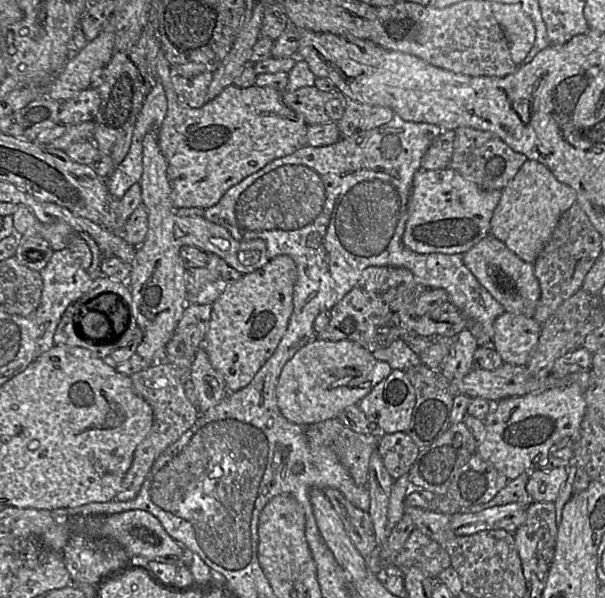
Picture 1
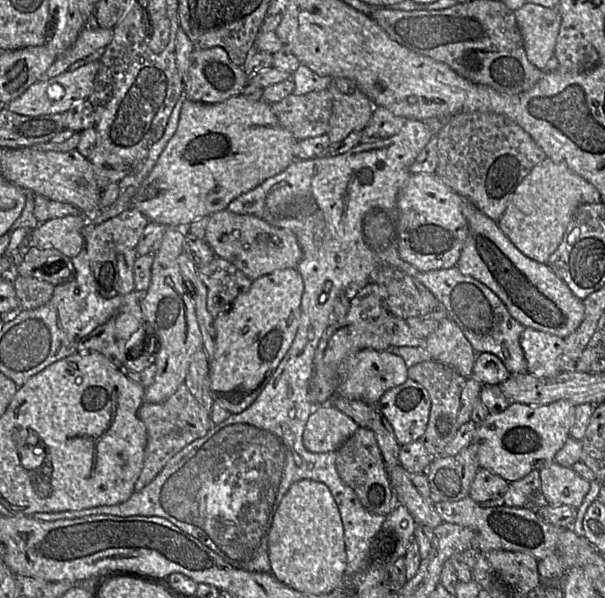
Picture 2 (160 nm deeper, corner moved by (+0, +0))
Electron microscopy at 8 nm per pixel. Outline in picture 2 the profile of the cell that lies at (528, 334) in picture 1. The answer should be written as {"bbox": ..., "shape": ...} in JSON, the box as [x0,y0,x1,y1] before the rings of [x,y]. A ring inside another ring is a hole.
{"bbox":[520,327,564,377],"shape":[[[525,327],[520,336],[520,345],[528,373],[537,377],[554,377],[562,372],[559,358],[564,349],[564,338]]]}

